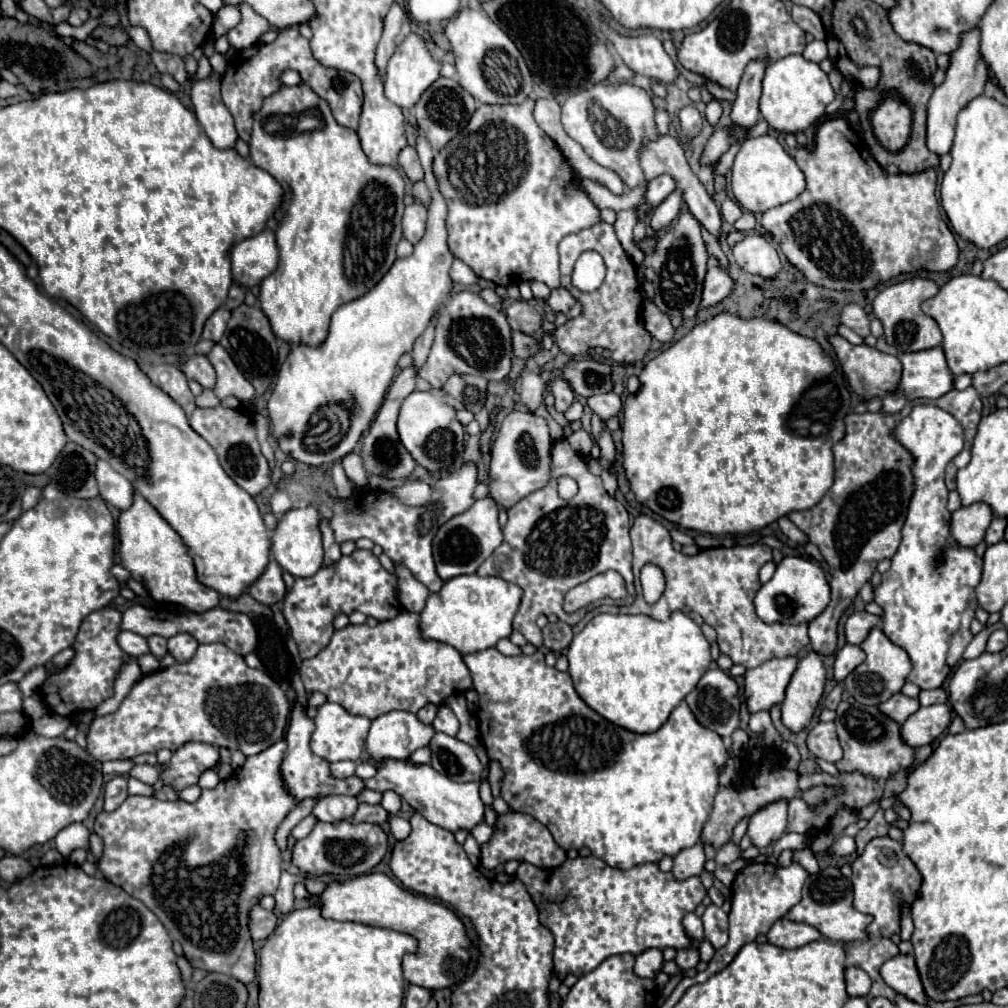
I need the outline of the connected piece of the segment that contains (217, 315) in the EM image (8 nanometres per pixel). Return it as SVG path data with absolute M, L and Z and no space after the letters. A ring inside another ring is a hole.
M219 308L217 312L211 314L211 318L205 322L203 328L203 338L211 340L211 342L219 342L223 332L225 332L225 324L229 320L229 312L225 308Z

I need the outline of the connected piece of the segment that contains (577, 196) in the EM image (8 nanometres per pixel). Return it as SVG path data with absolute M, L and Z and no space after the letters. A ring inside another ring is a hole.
M531 98L521 104L505 106L479 104L465 130L437 152L433 170L449 206L447 232L453 256L461 258L479 278L497 286L539 280L553 290L559 288L557 246L561 238L591 228L601 222L601 216L593 200L581 190L579 176L569 166L567 158L533 120L533 104Z

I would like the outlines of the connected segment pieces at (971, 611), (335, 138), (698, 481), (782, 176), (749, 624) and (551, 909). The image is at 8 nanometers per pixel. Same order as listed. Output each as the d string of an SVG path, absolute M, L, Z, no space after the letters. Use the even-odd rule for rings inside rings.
M923 404L923 406L915 406L911 414L897 424L897 428L893 430L893 438L913 456L913 496L909 500L909 508L903 524L901 546L891 558L891 568L883 574L881 586L875 588L875 602L883 608L881 630L887 634L887 638L891 638L891 642L907 650L913 662L913 670L907 680L921 686L923 690L931 690L945 682L953 666L961 660L965 646L973 638L969 624L975 618L975 608L977 608L975 586L981 582L981 568L983 568L983 560L975 554L975 550L957 544L957 540L953 540L949 532L949 520L951 520L951 512L947 510L949 490L943 478L945 478L945 466L963 450L965 436L961 424L949 412L937 406Z
M305 82L299 86L281 86L265 98L263 106L253 114L249 148L251 162L287 188L287 210L275 232L279 266L261 282L261 310L269 318L277 338L289 344L305 342L319 346L329 332L331 314L341 304L369 292L395 262L395 246L401 240L401 216L405 210L403 178L393 166L369 164L357 132L337 124L327 100L317 96Z
M721 312L715 318L697 324L679 342L653 358L639 374L639 380L639 392L627 396L623 404L623 468L637 502L649 506L655 514L667 518L669 522L703 534L753 534L789 512L813 508L813 504L817 504L821 496L825 496L825 492L833 486L833 424L837 442L841 436L845 436L843 420L851 412L851 392L841 368L829 354L823 352L815 340L801 336L775 320L741 318L729 312Z
M771 134L747 138L735 156L731 174L731 190L737 202L753 214L763 214L769 208L781 206L805 190L805 176L801 168Z
M649 516L635 518L631 526L631 542L637 598L631 606L621 608L621 612L625 610L627 614L647 614L657 620L667 620L669 614L675 610L697 612L705 624L715 628L721 652L727 654L735 664L743 664L745 668L755 668L777 656L797 656L797 652L807 646L807 624L765 624L753 608L753 596L757 594L757 588L761 588L759 568L773 558L769 546L755 544L733 548L707 548L695 556L685 556L673 550L669 530ZM647 562L659 566L665 576L665 592L653 606L643 600L639 588L641 568Z
M587 856L587 858L575 858L565 860L557 868L539 868L527 862L521 862L515 878L519 878L525 888L529 890L537 910L539 910L539 922L551 930L555 938L555 952L553 952L553 972L559 980L563 980L567 974L583 976L597 968L605 958L613 954L641 954L649 948L687 948L691 946L689 936L683 930L683 916L691 912L691 908L697 908L705 898L705 888L699 880L699 876L677 880L671 872L661 872L659 864L645 862L637 864L629 870L611 868L601 858Z

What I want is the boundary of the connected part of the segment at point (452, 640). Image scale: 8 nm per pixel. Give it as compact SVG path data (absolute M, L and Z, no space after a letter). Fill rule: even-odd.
M455 576L443 588L427 598L421 612L423 638L451 644L461 654L471 654L495 646L501 638L511 634L513 616L521 604L521 588L497 576Z

